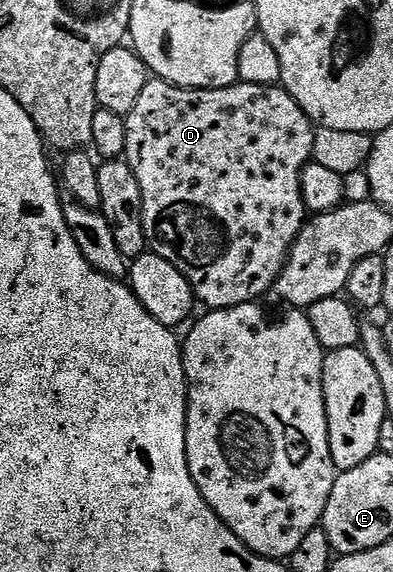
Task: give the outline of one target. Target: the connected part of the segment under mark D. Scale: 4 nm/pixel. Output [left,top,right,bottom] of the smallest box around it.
[124,80,315,310]

